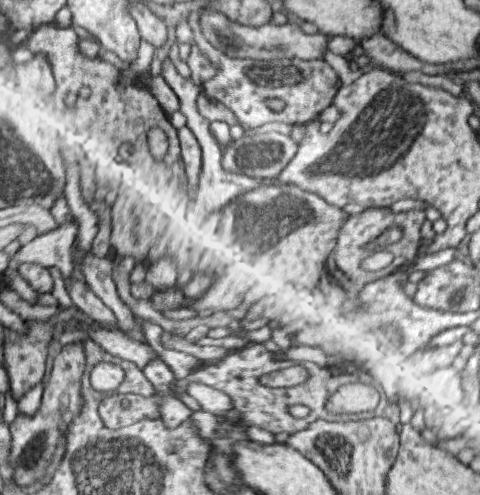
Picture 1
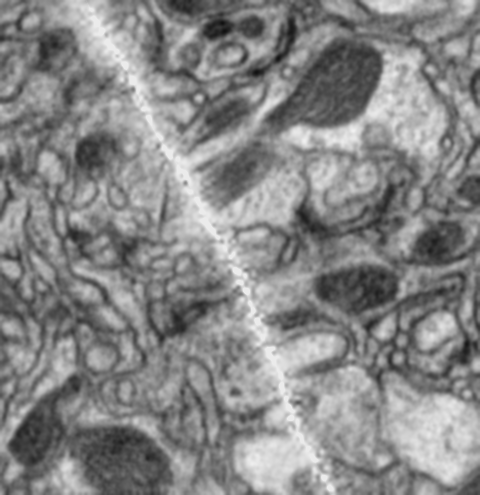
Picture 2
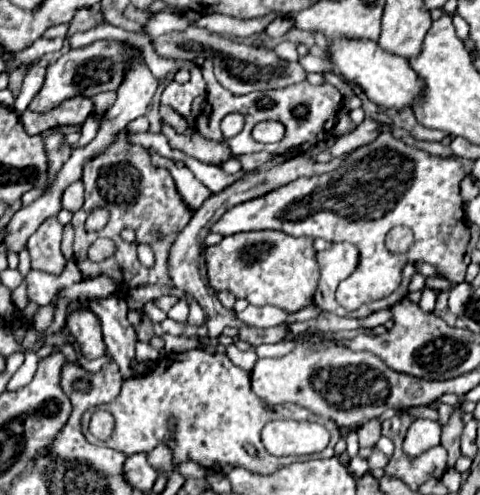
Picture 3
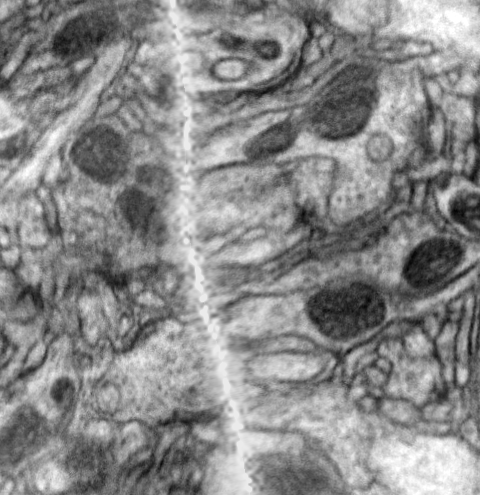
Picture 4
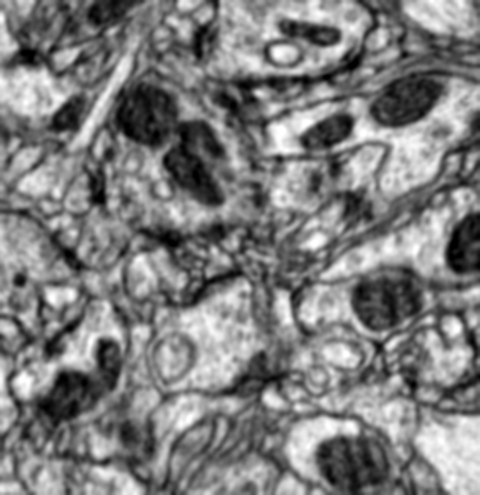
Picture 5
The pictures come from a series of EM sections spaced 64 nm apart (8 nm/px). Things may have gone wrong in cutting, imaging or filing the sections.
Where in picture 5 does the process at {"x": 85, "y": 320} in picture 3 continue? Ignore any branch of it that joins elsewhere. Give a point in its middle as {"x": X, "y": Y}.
{"x": 153, "y": 271}

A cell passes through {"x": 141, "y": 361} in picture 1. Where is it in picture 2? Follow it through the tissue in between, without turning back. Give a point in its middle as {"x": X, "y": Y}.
{"x": 103, "y": 315}

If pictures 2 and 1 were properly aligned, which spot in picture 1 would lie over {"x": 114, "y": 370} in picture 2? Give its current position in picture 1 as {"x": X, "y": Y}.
{"x": 119, "y": 390}

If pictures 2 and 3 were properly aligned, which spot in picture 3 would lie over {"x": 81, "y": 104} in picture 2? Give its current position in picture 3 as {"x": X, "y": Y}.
{"x": 109, "y": 132}

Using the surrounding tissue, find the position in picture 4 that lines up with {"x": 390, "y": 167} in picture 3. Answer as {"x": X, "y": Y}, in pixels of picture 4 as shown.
{"x": 358, "y": 82}

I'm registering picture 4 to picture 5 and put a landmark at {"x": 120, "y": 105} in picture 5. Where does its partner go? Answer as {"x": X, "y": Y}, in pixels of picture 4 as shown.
{"x": 78, "y": 141}

